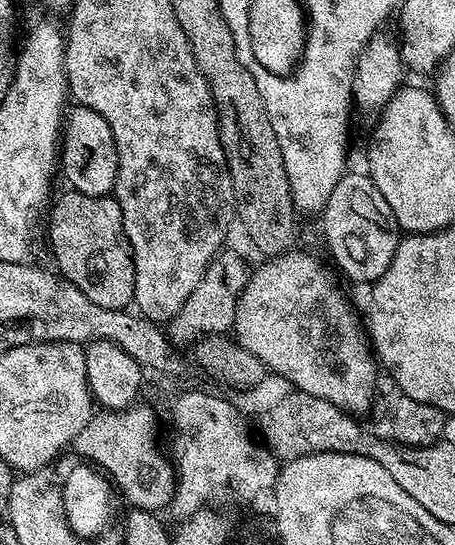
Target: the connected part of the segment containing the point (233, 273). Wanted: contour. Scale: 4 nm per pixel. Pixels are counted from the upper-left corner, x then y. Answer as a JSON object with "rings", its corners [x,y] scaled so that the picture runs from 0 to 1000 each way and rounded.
{"rings":[[[481,461],[479,468],[464,477],[431,532],[413,539],[413,554],[404,554],[404,561],[396,561],[389,576],[374,585],[369,615],[385,640],[415,640],[448,617],[497,613],[512,604],[523,549],[536,525],[549,516],[554,492],[552,486],[541,486],[519,464],[497,461]]]}

